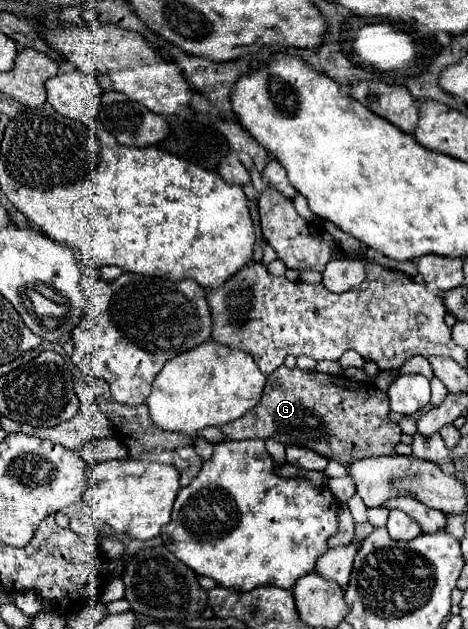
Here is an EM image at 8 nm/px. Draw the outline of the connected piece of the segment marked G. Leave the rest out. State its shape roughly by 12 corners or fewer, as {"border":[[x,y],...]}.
{"border":[[278,367],[226,439],[348,465],[394,455],[388,395]]}

